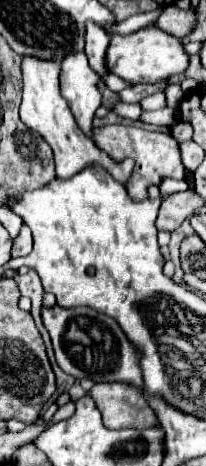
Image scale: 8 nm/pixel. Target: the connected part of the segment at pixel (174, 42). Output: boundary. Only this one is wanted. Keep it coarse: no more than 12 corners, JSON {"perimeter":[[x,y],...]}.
{"perimeter":[[156,26],[112,36],[106,68],[130,84],[188,68],[180,38]]}

